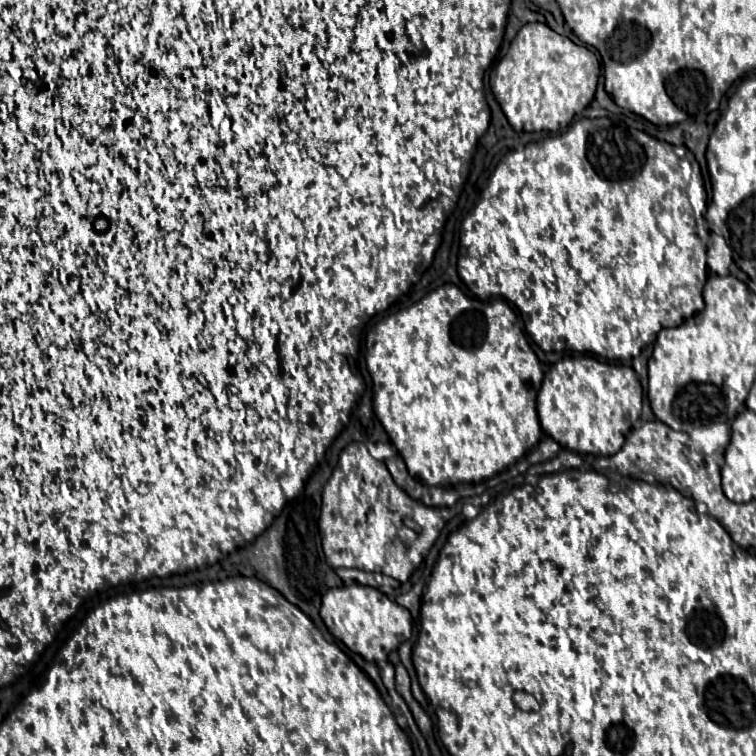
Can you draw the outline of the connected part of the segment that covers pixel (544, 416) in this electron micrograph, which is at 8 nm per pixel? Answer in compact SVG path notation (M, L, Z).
M589 355L557 361L545 375L537 395L537 411L545 433L561 447L603 457L619 451L633 421L639 419L642 406L643 389L633 367L613 365Z

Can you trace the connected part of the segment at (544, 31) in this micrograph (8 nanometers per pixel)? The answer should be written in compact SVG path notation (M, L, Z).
M527 23L511 41L507 55L491 71L489 85L515 131L559 131L565 129L571 119L593 101L599 73L601 65L593 51L583 45L575 45L569 37L555 33L545 23Z

